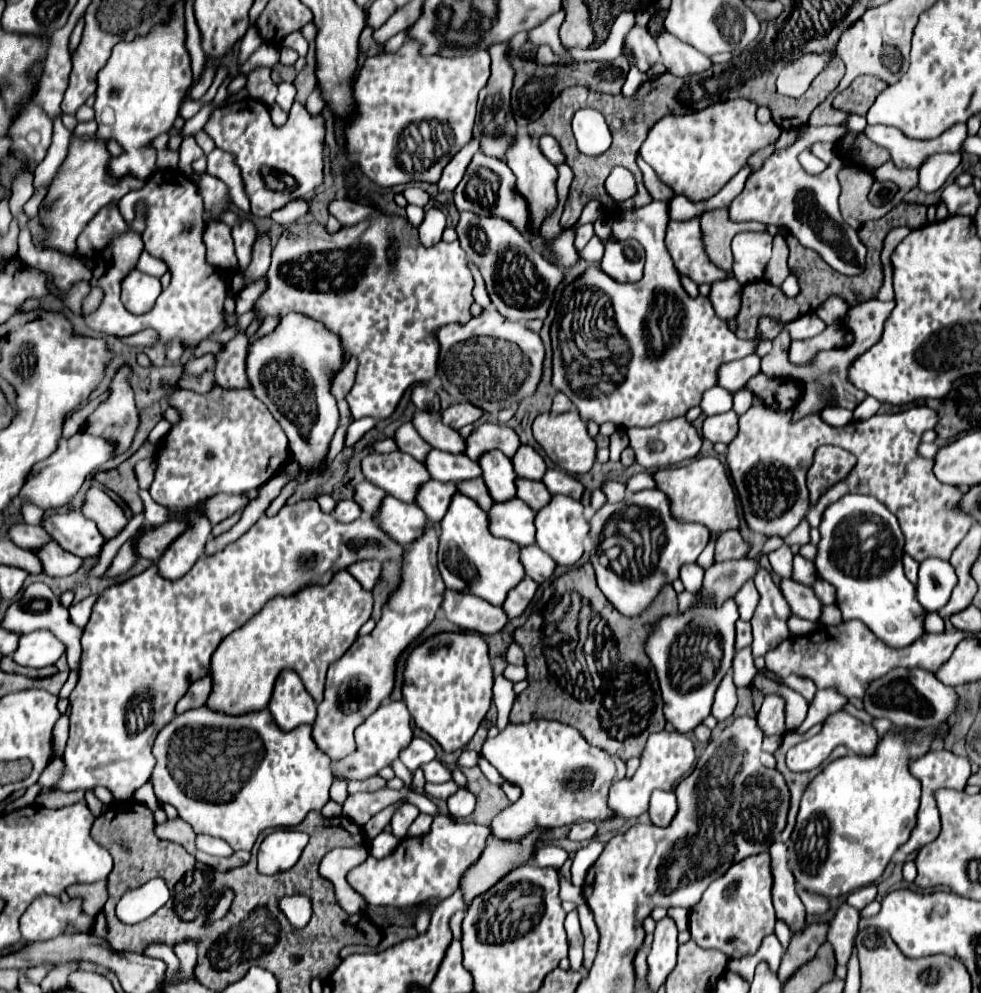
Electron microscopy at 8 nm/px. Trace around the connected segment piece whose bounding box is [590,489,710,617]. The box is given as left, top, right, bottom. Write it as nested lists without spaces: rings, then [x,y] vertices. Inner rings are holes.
[[[646,489],[646,491],[632,493],[626,501],[620,501],[614,505],[606,503],[590,519],[590,537],[594,541],[590,561],[594,565],[600,591],[622,615],[634,617],[650,607],[650,603],[662,591],[664,585],[674,583],[678,579],[678,571],[682,565],[694,563],[698,559],[698,555],[702,553],[702,549],[708,543],[710,531],[706,525],[684,523],[684,521],[674,519],[674,515],[670,511],[670,499],[660,489]],[[614,517],[618,517],[618,523],[624,519],[632,519],[632,535],[630,533],[626,535],[628,541],[632,541],[628,547],[628,549],[632,549],[632,559],[628,557],[628,563],[622,565],[620,571],[614,571],[608,557],[606,557],[608,563],[604,565],[602,563],[604,553],[600,553],[602,531],[608,525],[608,521],[612,521]]]

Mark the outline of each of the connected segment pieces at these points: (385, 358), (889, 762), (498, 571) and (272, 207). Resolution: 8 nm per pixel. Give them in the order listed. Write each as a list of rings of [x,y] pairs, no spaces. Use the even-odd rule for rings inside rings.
[[[374,213],[358,225],[342,227],[338,233],[328,233],[326,227],[316,221],[294,223],[282,233],[272,251],[272,265],[266,273],[266,281],[268,287],[252,309],[258,321],[264,321],[266,317],[282,319],[292,311],[302,313],[320,321],[328,331],[338,335],[344,357],[354,357],[358,361],[354,385],[346,393],[352,417],[358,419],[348,427],[348,447],[360,441],[364,433],[376,425],[374,419],[390,417],[410,385],[428,383],[436,375],[440,355],[440,343],[436,337],[438,329],[448,323],[466,325],[472,319],[470,307],[474,303],[474,277],[468,269],[466,253],[460,243],[440,241],[438,245],[426,249],[418,239],[416,227],[400,215]],[[390,249],[396,249],[394,259],[388,257]]]
[[[926,731],[888,733],[878,743],[876,755],[840,757],[826,765],[818,777],[814,777],[814,783],[810,783],[810,789],[806,789],[802,797],[800,813],[792,833],[792,845],[788,847],[788,867],[798,889],[824,897],[846,895],[854,889],[874,883],[882,875],[890,857],[902,843],[908,841],[910,829],[914,829],[914,817],[920,801],[920,781],[910,775],[908,761],[924,755],[934,737],[938,735],[930,735]]]
[[[456,493],[440,523],[440,551],[438,569],[448,589],[460,593],[474,593],[488,603],[502,607],[510,589],[524,579],[520,563],[520,547],[512,541],[498,539],[488,529],[488,515],[466,495]]]
[[[246,97],[216,109],[204,129],[214,139],[216,147],[234,155],[234,163],[240,167],[244,191],[256,217],[268,219],[274,211],[290,201],[308,197],[308,193],[324,183],[326,121],[322,115],[312,115],[306,105],[298,101],[294,101],[290,117],[282,127],[272,125],[266,105]]]

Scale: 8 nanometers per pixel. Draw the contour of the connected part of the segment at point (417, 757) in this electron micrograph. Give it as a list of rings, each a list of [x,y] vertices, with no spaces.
[[[420,737],[412,739],[412,743],[406,747],[406,751],[400,753],[400,761],[402,761],[410,771],[414,771],[414,769],[418,769],[420,765],[432,761],[434,757],[436,757],[434,747],[432,747],[428,741],[420,739]]]

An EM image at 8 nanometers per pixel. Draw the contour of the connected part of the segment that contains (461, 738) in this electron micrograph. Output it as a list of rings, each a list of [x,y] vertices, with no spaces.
[[[438,633],[418,647],[406,659],[404,703],[411,717],[446,753],[464,749],[474,737],[492,703],[492,667],[488,645],[478,633]]]

